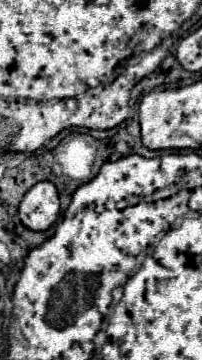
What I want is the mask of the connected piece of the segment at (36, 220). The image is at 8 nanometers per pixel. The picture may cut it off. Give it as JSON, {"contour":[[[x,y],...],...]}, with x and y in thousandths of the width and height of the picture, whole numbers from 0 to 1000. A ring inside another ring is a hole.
{"contour":[[[198,503],[178,508],[99,558],[89,597],[99,614],[168,642],[228,642],[297,592],[297,553],[267,508]]]}

